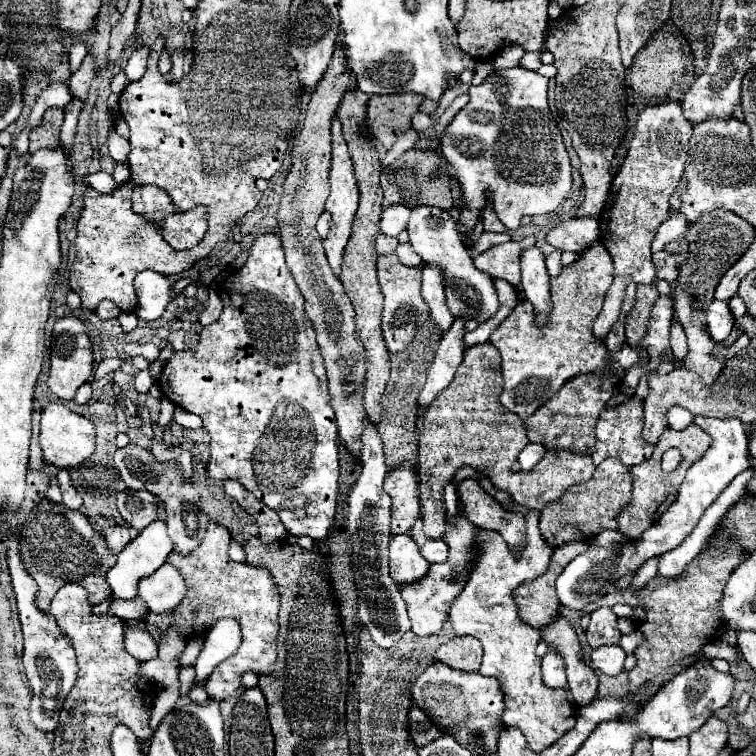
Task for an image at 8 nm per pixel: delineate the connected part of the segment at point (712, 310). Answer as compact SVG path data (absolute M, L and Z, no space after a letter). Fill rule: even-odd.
M712 300L706 314L706 330L714 342L724 342L730 336L730 330L734 326L734 318L730 314L728 302Z

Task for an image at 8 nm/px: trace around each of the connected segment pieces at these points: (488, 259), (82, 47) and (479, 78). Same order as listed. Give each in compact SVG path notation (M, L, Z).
M534 236L500 244L496 248L490 248L488 252L474 254L474 266L492 278L502 278L510 282L512 286L518 286L520 284L520 250L534 245Z
M74 42L72 46L70 46L70 70L72 70L72 74L78 70L78 66L82 64L82 60L84 60L84 56L88 54L88 46L86 46L86 42Z
M479 62L476 67L476 73L472 78L472 84L478 86L493 72L492 65L488 62Z

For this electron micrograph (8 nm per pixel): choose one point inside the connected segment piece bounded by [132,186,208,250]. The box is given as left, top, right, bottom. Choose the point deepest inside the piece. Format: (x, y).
(182, 230)

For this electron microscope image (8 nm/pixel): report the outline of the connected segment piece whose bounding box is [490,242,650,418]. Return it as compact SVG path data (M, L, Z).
M594 244L584 256L580 256L578 262L564 266L562 272L552 278L552 286L550 286L550 296L552 296L552 312L548 323L542 327L538 326L536 316L534 316L534 306L528 304L528 300L522 300L512 314L492 332L490 336L490 344L494 344L500 354L502 354L502 376L504 376L504 392L500 394L500 402L514 414L518 414L520 418L528 418L530 414L534 414L546 400L550 400L568 380L582 376L582 374L604 374L604 372L618 372L620 380L626 376L626 372L634 366L640 364L640 360L650 360L646 352L638 352L636 348L630 348L628 342L624 342L624 346L614 354L608 352L604 340L596 338L592 334L592 322L596 320L596 316L602 310L604 304L604 296L610 288L614 280L614 266L612 266L612 256L608 254L604 244Z

